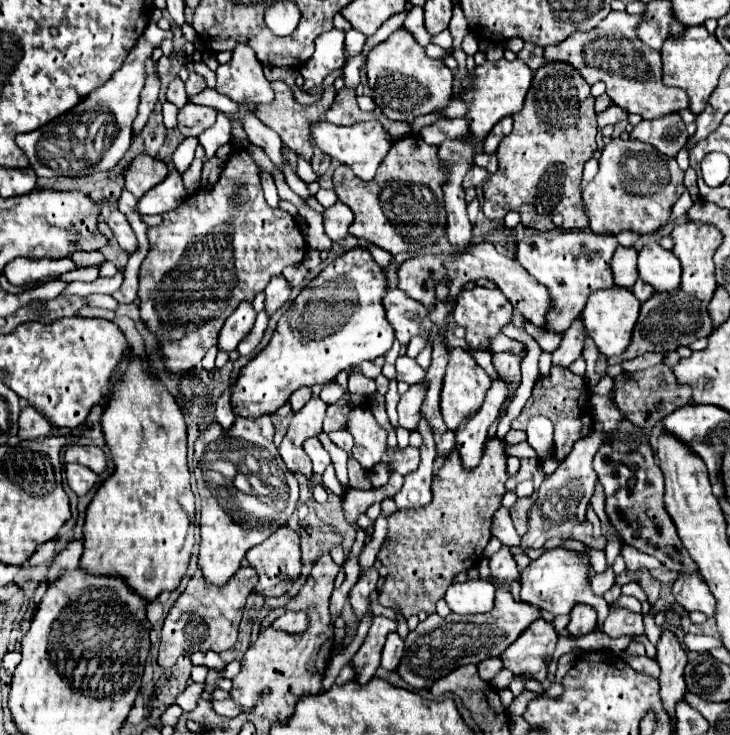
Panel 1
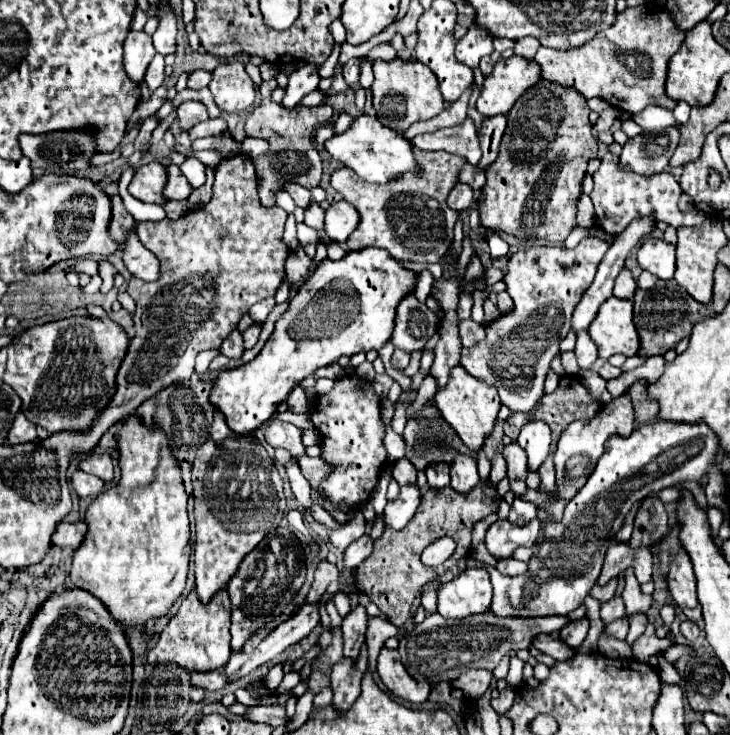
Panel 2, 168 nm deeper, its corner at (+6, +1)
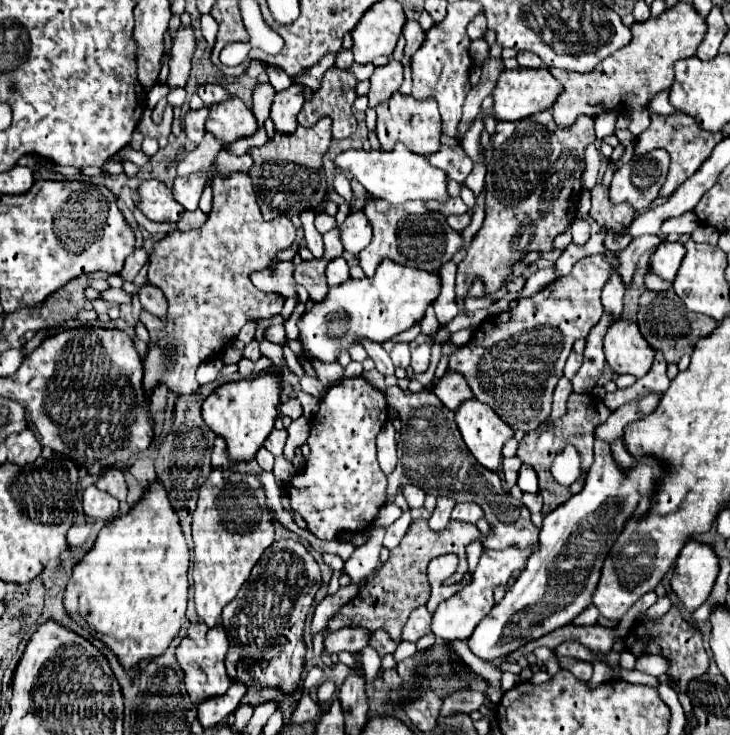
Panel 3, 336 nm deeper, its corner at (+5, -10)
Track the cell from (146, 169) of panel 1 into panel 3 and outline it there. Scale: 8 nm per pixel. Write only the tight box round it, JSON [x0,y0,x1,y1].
[139,179,185,223]

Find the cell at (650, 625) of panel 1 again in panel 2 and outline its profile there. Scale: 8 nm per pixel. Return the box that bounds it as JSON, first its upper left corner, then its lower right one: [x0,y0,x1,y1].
[656,652,681,685]

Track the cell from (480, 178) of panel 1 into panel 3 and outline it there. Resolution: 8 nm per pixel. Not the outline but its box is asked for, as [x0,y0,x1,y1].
[447,215,471,233]

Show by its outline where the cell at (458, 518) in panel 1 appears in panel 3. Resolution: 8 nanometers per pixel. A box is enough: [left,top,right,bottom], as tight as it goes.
[327,521,479,643]

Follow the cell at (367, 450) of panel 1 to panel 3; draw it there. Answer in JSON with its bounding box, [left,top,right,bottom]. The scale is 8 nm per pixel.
[283,377,387,541]

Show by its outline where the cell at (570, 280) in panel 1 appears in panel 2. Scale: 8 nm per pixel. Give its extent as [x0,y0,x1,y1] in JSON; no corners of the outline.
[460,238,606,412]

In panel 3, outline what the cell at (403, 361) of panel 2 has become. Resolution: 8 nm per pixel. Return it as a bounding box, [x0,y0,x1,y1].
[391,343,409,367]

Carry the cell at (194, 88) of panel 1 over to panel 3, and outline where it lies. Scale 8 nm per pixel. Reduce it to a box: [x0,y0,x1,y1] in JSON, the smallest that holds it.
[197,85,229,107]

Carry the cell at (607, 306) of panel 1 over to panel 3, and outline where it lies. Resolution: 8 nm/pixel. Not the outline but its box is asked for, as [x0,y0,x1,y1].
[603,319,655,377]

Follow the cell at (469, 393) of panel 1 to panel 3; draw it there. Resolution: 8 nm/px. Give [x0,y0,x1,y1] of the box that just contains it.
[455,399,515,471]

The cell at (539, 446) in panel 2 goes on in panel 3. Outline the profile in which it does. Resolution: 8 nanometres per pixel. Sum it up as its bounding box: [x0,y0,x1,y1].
[517,465,537,493]

